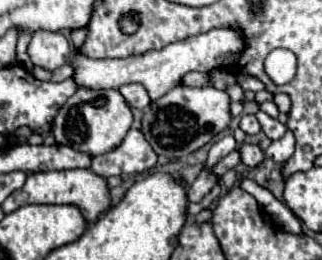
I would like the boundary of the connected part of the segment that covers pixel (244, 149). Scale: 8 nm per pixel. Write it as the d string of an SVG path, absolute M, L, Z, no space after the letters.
M243 143L239 147L239 153L241 153L241 161L245 165L249 165L249 167L255 167L255 165L263 163L263 159L265 159L265 153L259 149L259 145L247 145L247 143Z

